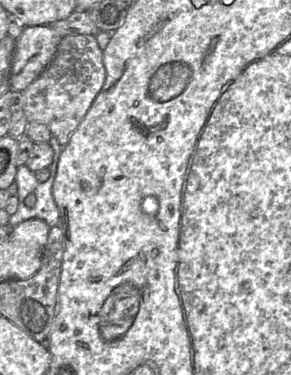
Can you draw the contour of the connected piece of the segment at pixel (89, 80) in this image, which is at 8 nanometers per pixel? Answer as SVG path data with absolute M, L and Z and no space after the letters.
M93 35L62 38L46 69L23 91L24 113L29 122L45 124L64 147L80 125L106 79L103 51Z

